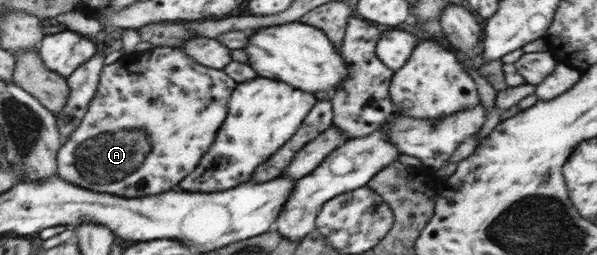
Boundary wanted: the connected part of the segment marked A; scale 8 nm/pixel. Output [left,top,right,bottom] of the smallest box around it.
[57,47,235,199]

